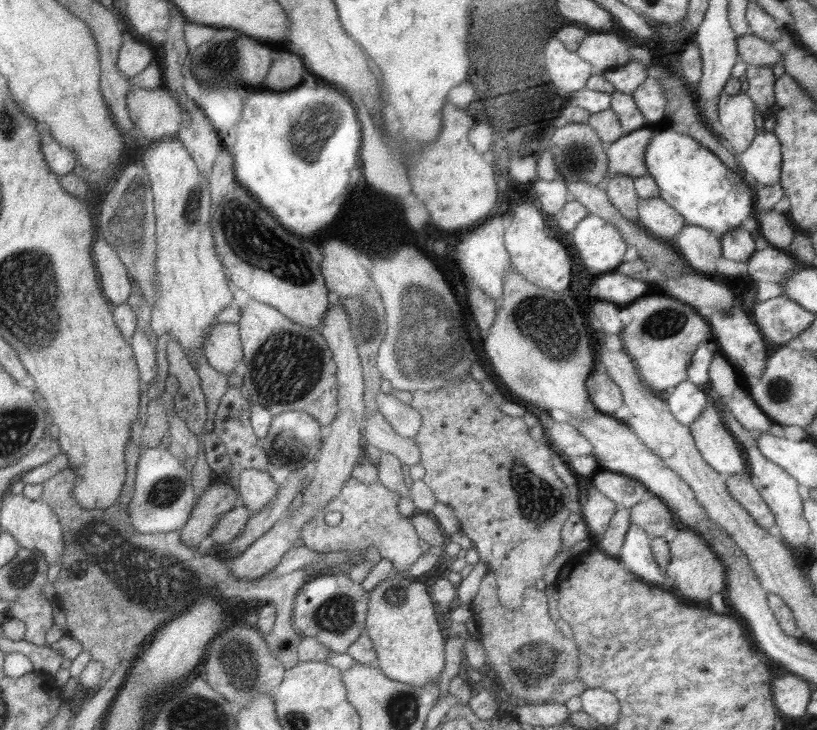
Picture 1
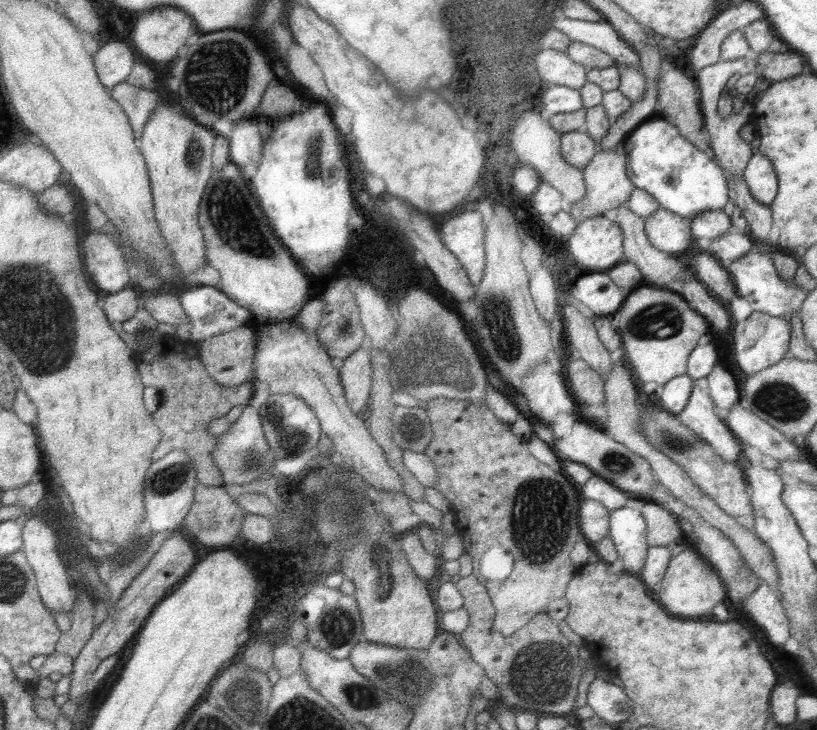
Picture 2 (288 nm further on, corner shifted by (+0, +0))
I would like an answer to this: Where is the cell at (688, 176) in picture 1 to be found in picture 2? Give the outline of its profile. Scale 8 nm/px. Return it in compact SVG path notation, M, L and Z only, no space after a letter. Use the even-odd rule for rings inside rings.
M653 116L639 124L627 138L623 140L625 148L625 174L629 182L649 192L661 208L689 218L693 238L709 238L715 240L731 228L731 218L723 214L723 206L727 202L727 182L725 170L717 166L717 162L697 146L693 146L685 136L681 136L675 124Z

